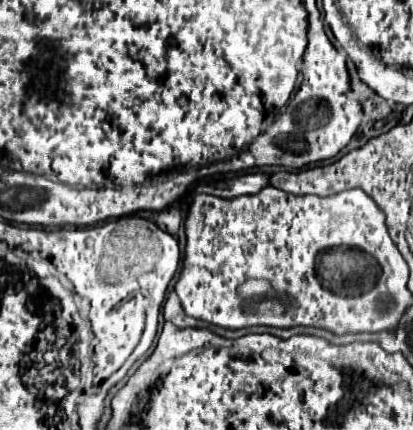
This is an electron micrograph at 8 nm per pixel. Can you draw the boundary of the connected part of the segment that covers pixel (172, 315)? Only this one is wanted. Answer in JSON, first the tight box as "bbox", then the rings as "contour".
{"bbox":[162,291,208,329],"contour":[[[174,291],[168,295],[162,313],[164,313],[164,319],[170,321],[170,323],[174,323],[176,327],[204,327],[204,329],[208,329],[208,323],[198,321],[198,319],[194,319],[194,317],[188,317],[188,315],[182,311],[180,299],[178,299],[178,295],[176,295]]]}

